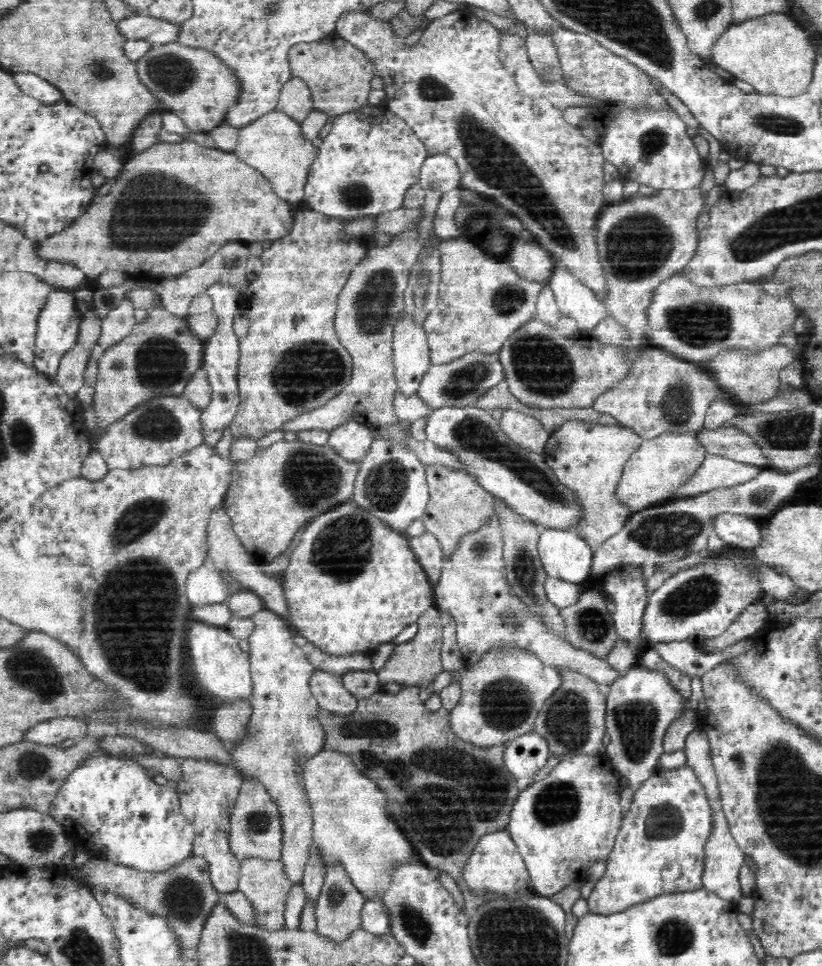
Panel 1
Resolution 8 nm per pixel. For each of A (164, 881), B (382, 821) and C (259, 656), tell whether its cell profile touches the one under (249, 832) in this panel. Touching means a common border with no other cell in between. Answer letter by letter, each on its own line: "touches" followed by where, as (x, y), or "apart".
A: apart
B: apart
C: touches (279, 815)

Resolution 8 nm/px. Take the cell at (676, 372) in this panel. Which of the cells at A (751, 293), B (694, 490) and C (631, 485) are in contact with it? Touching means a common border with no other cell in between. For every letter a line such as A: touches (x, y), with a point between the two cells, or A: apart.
A: touches (672, 353)
B: apart
C: touches (671, 432)

